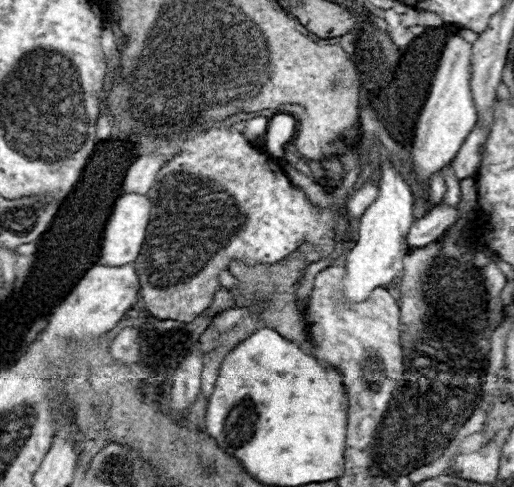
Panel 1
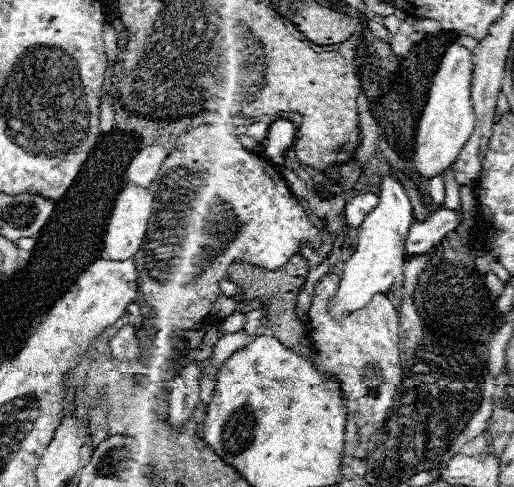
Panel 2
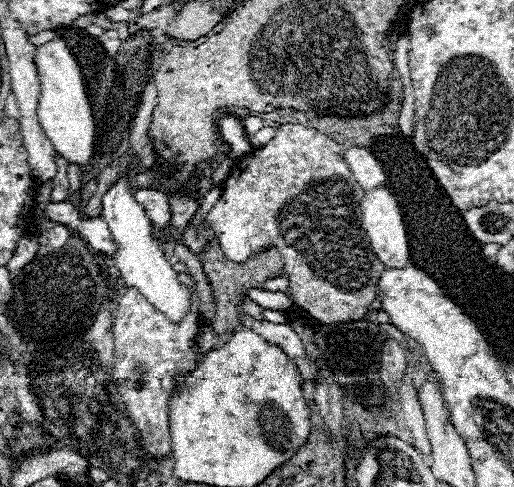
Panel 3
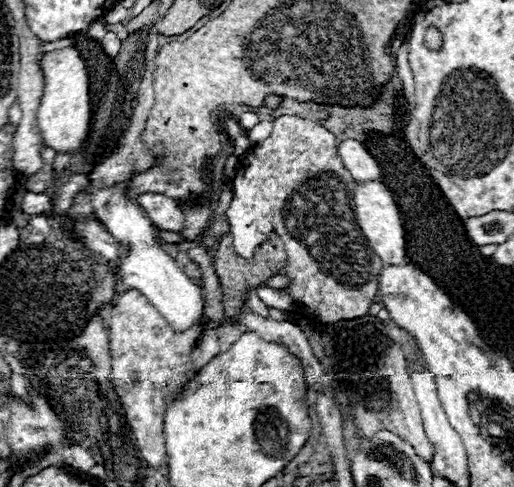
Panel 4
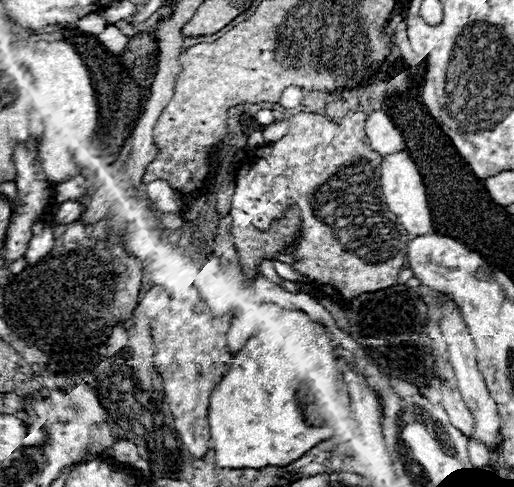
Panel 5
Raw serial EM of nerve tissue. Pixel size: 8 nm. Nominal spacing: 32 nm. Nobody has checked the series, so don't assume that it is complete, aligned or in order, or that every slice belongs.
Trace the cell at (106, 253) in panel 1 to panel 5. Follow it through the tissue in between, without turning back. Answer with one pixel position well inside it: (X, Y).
(401, 183)

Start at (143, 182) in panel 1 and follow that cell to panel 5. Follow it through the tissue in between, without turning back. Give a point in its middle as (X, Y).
(381, 133)

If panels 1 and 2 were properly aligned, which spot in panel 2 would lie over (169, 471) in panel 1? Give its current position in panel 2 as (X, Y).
(168, 477)

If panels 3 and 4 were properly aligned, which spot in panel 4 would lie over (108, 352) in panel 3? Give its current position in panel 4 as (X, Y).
(103, 351)

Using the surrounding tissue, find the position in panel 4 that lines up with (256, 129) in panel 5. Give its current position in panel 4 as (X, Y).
(243, 134)

